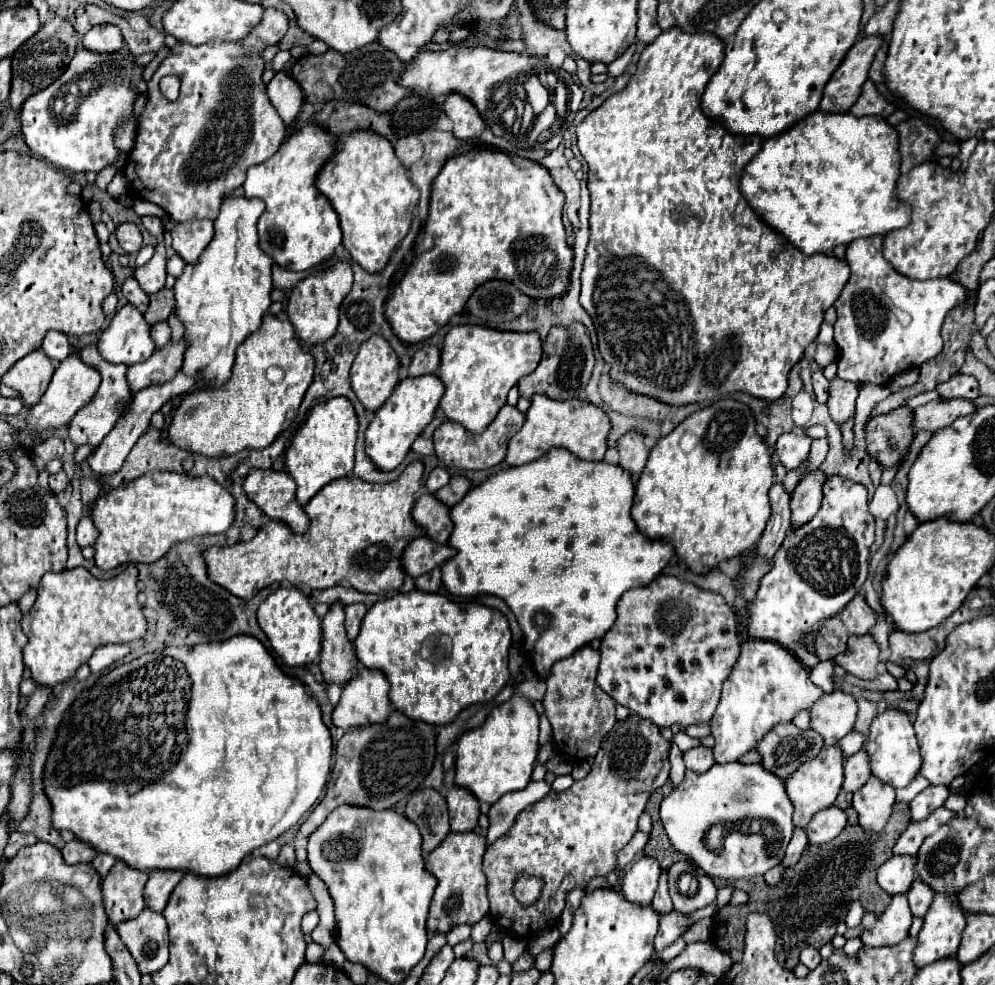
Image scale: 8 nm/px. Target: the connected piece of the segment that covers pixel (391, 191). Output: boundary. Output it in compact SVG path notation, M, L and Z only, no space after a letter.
M355 131L337 137L335 153L321 167L315 187L337 211L343 247L351 259L365 271L379 273L407 235L419 201L419 189L411 183L403 163L395 157L391 141L375 135L375 131Z

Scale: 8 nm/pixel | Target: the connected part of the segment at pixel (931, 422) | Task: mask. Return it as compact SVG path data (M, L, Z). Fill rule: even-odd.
M937 397L935 401L915 409L913 427L925 429L925 431L937 431L937 429L949 427L959 417L971 415L975 409L977 409L975 403L971 403L969 399L941 399L941 397Z

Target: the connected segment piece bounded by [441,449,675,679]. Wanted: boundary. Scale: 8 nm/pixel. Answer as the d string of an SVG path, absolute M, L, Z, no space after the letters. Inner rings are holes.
M551 449L551 451L547 451L547 455L543 455L537 461L531 461L531 463L519 465L519 467L503 469L503 471L491 475L485 483L473 487L461 499L461 503L451 507L451 519L455 523L455 529L451 533L449 545L457 549L457 555L451 557L441 569L443 571L443 585L447 587L447 591L451 595L471 597L477 593L489 593L489 595L501 597L515 613L517 623L525 635L527 657L531 659L535 671L545 679L549 675L549 669L553 663L557 663L559 659L565 659L567 655L573 655L579 647L591 643L593 639L601 639L615 625L615 619L617 619L615 605L621 599L621 595L633 587L643 587L643 585L651 583L665 569L665 565L671 561L671 557L675 555L675 547L671 547L671 543L655 541L655 539L649 539L643 533L639 533L639 529L631 517L633 495L635 495L635 483L633 483L633 475L629 471L623 471L623 467L609 465L605 461L597 461L597 463L583 461L575 455L571 455L571 451L567 451L567 449Z

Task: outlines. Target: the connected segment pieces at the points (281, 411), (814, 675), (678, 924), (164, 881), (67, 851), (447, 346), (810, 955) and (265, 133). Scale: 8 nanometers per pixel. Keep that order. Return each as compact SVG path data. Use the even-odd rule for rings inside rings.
M271 313L263 315L261 327L251 333L239 347L233 365L233 375L225 387L219 391L195 391L189 393L187 399L175 409L171 425L167 429L167 439L171 445L177 445L193 455L205 455L209 459L219 459L227 455L235 455L243 449L263 449L269 447L281 431L285 431L293 419L297 417L301 399L307 387L313 381L315 361L307 349L299 345L295 339L293 327L289 321L281 321Z
M829 659L829 661L821 661L819 665L815 665L815 667L809 671L811 681L813 681L815 685L823 687L827 693L833 691L833 667L835 667L835 663L833 663L833 659Z
M713 902L711 905L699 909L699 911L693 911L693 913L683 915L683 913L677 913L677 911L669 911L667 915L663 915L661 923L659 923L657 937L655 937L655 951L663 951L669 945L673 945L687 931L687 923L695 925L699 919L713 917L715 908L716 902Z
M151 871L149 881L145 885L145 903L153 911L163 911L171 891L177 887L177 883L183 879L183 871Z
M73 839L61 849L61 853L69 865L75 865L75 863L89 863L97 855L97 849L83 843L81 839Z
M455 325L445 335L441 349L439 379L445 383L445 395L441 397L439 407L443 409L449 421L461 423L471 433L483 433L495 419L497 411L505 405L509 389L517 385L517 381L523 375L535 371L539 361L541 361L541 339L539 335L535 335L535 331L521 333L521 331L497 331L481 325Z
M805 947L801 951L801 963L809 969L815 969L819 963L821 963L821 957L819 957L819 951L813 949L813 947Z
M265 9L259 27L255 27L255 31L251 31L251 35L239 43L223 43L213 39L197 47L179 43L171 49L171 55L159 65L147 85L147 109L141 115L135 147L125 169L129 189L135 197L159 205L175 221L215 219L219 215L221 201L245 181L245 171L251 165L259 165L277 153L287 135L287 129L279 113L269 103L265 83L261 81L265 61L259 59L257 53L267 45L275 45L287 33L287 29L289 17L283 11ZM165 75L181 77L179 99L173 103L167 101L159 89L159 81Z

